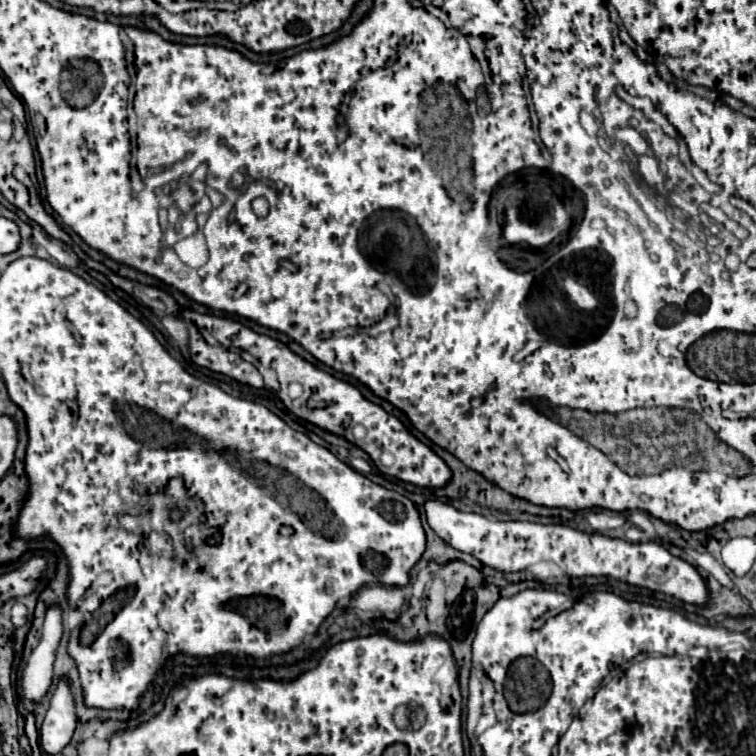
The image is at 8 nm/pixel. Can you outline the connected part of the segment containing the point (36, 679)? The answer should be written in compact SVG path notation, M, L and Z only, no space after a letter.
M57 604L49 606L45 614L45 624L43 624L43 636L39 646L33 650L25 670L23 670L23 688L25 696L29 700L37 698L39 700L45 696L45 692L51 686L53 680L53 662L55 662L55 652L59 646L59 640L63 636L63 624L61 624L61 608Z

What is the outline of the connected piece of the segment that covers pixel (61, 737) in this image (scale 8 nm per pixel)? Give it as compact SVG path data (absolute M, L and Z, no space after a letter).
M61 678L55 686L51 706L41 726L41 744L43 750L49 754L59 754L71 740L75 732L77 716L75 716L75 702L71 684L67 678Z

